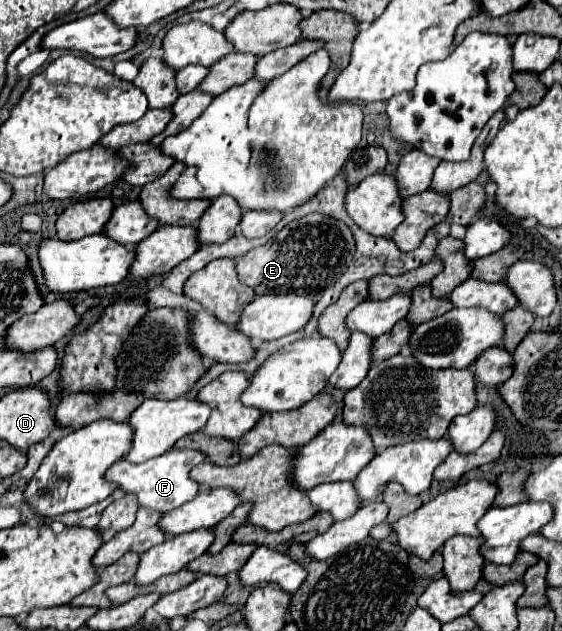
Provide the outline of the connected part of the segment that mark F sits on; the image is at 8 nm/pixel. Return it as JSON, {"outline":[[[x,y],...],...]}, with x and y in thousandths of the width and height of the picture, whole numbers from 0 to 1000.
{"outline":[[[308,710],[304,716],[294,716],[290,723],[269,726],[251,735],[237,735],[230,729],[212,729],[205,732],[194,748],[190,761],[208,764],[212,773],[219,773],[230,783],[240,783],[247,789],[247,799],[258,805],[272,805],[279,811],[304,811],[308,805],[319,805],[322,799],[343,792],[354,780],[354,767],[340,761],[336,748],[343,739],[361,732],[368,726],[365,716],[358,713],[333,713],[333,710]]]}

